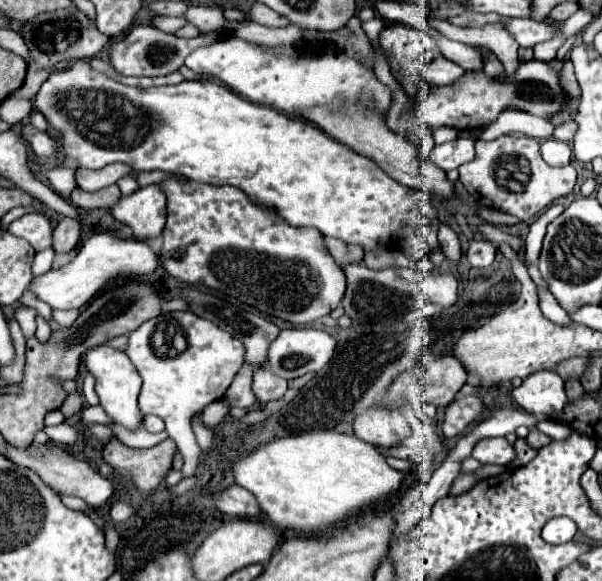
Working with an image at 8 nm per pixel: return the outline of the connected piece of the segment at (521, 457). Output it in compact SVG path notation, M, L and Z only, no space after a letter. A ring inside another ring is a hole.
M517 439L515 443L513 443L513 449L515 449L515 459L513 459L513 467L519 467L519 465L525 465L525 463L529 463L533 457L535 457L535 449L531 449L531 447L527 447L525 445L525 439Z

